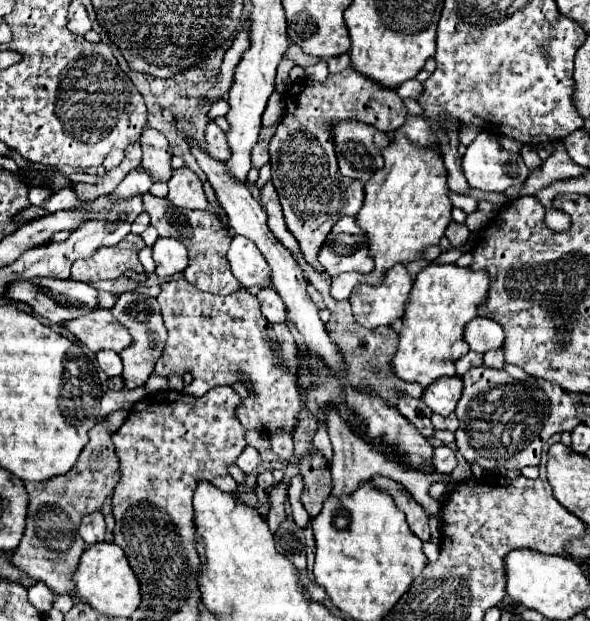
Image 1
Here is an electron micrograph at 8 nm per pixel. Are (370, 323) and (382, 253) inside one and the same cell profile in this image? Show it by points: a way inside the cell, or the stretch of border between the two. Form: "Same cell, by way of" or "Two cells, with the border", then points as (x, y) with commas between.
Two cells, with the border (349, 300), (353, 289), (357, 285), (379, 286), (384, 281), (385, 275), (395, 265), (403, 264), (405, 266)

